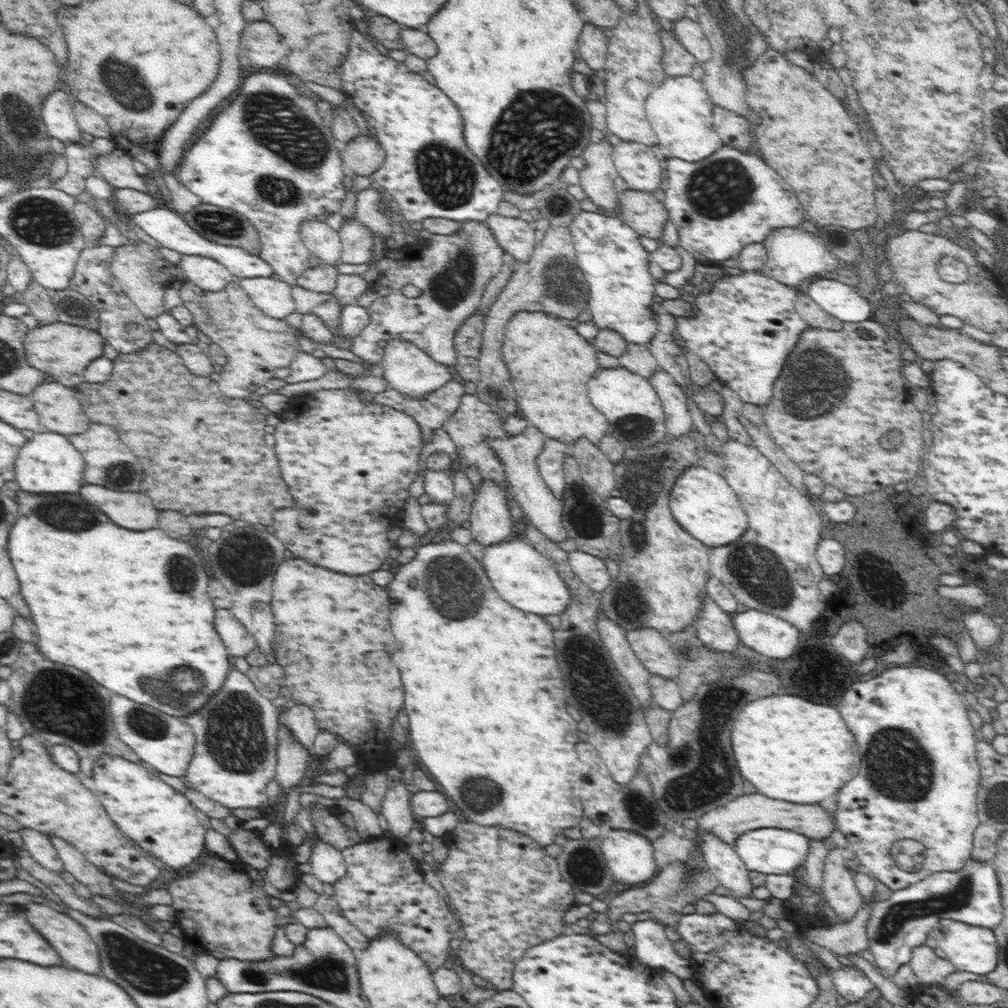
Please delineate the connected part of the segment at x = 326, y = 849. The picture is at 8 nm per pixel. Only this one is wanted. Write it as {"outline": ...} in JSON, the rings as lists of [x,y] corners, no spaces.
{"outline":[[[320,840],[311,848],[309,863],[312,866],[311,874],[322,883],[334,884],[346,872],[342,851]]]}

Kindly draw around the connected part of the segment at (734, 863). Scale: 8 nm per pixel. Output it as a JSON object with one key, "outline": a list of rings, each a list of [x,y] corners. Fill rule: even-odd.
{"outline":[[[704,833],[699,848],[704,868],[729,888],[734,897],[751,897],[754,887],[748,877],[749,870],[732,845],[722,842],[712,833]]]}

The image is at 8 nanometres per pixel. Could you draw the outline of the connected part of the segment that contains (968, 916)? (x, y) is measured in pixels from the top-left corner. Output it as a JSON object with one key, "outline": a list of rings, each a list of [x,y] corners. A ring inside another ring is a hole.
{"outline":[[[969,859],[964,868],[958,872],[937,872],[926,876],[924,880],[894,891],[887,900],[879,901],[872,905],[872,912],[868,918],[867,933],[869,939],[869,951],[874,955],[877,972],[892,980],[896,976],[898,968],[902,964],[909,963],[912,958],[912,950],[926,944],[926,935],[940,919],[952,919],[962,923],[971,924],[975,927],[994,929],[1003,918],[1000,885],[991,863],[983,860]]]}

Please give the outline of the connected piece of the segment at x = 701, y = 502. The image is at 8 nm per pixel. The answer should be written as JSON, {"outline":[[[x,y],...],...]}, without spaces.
{"outline":[[[689,467],[674,482],[669,492],[669,506],[682,529],[701,544],[716,548],[736,542],[748,529],[749,520],[736,496],[722,474],[706,468]]]}

